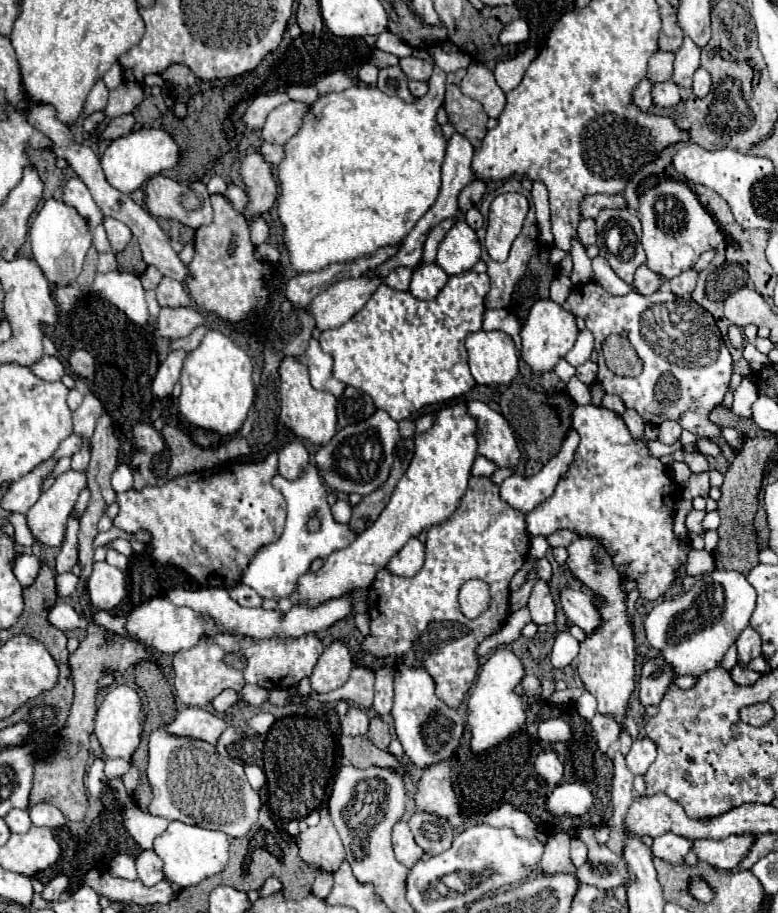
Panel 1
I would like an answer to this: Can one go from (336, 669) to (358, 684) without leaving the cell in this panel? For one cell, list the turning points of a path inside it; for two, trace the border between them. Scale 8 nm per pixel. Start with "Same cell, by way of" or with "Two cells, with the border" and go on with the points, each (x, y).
Two cells, with the border (313, 691), (316, 693), (329, 693), (337, 690), (349, 680), (356, 663)

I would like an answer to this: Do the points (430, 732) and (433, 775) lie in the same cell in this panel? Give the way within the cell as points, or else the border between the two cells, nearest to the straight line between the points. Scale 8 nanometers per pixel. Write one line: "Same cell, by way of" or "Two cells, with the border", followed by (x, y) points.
Two cells, with the border (425, 769), (428, 766), (437, 765), (438, 762), (445, 761), (445, 759), (451, 759)

